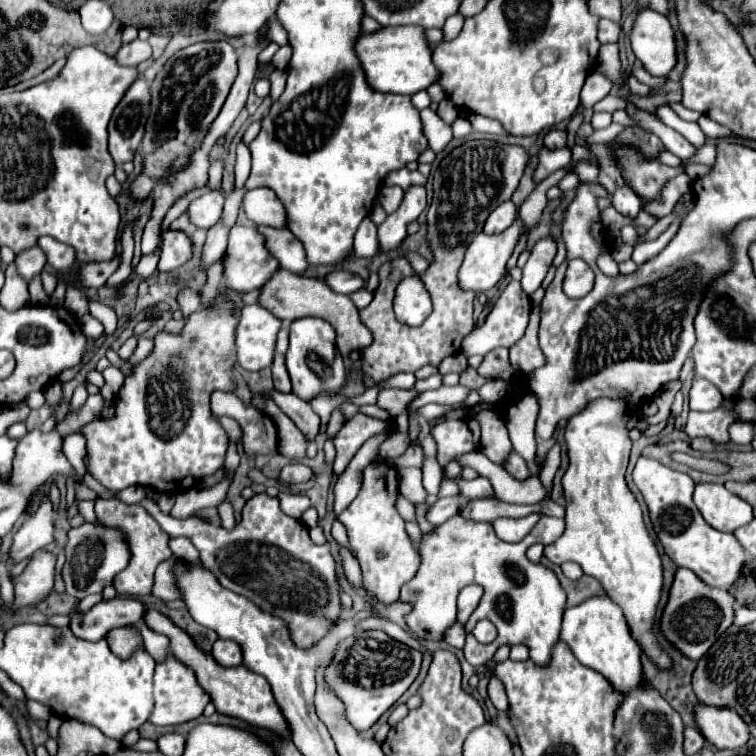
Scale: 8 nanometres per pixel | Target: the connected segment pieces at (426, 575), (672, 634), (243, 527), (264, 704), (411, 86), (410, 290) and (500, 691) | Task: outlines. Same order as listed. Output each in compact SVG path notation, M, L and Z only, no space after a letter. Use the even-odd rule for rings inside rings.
M451 517L447 523L439 525L435 529L433 535L423 535L423 541L417 545L419 553L421 553L421 567L417 571L417 575L407 581L401 587L401 601L411 603L413 611L405 617L409 629L413 631L413 635L417 635L419 639L427 639L427 641L441 641L443 631L455 623L455 611L457 611L457 593L471 583L477 583L483 587L483 597L477 605L477 609L473 611L473 615L469 617L465 629L467 629L467 643L465 643L465 659L473 665L473 667L483 667L497 651L497 647L501 645L527 645L529 649L529 659L541 667L549 665L551 661L551 651L559 641L559 631L561 631L561 619L563 619L563 611L565 611L565 591L561 589L557 575L547 569L541 563L531 563L525 557L525 551L535 543L549 545L557 541L561 537L561 533L565 530L565 521L563 518L557 517L541 517L537 521L537 525L533 527L533 531L527 534L525 539L521 539L519 543L505 543L501 541L491 523L473 523L473 521L465 521L463 517ZM481 619L489 619L493 621L493 625L497 627L497 639L491 645L483 645L473 637L473 625Z
M677 569L675 581L669 593L669 603L661 619L661 631L685 657L699 661L703 653L717 641L717 637L731 627L733 603L735 603L735 597L727 589L709 587L693 571Z
M261 495L246 501L241 521L231 531L201 523L199 517L173 519L161 513L155 501L151 503L151 515L169 537L189 537L199 549L203 565L213 569L221 585L247 597L263 611L283 619L299 649L311 649L339 619L341 587L329 543L315 545L301 521L287 521L277 497Z
M149 609L149 613L145 613L145 625L149 625L151 629L157 629L157 633L165 633L171 639L171 643L169 643L171 653L177 655L177 659L185 661L195 671L197 681L213 697L213 703L215 703L219 713L225 713L225 715L231 715L231 717L239 717L241 721L247 721L247 723L263 727L263 729L277 731L281 735L287 733L287 721L283 719L283 713L277 707L277 703L273 699L273 693L271 693L271 687L269 687L265 677L253 673L245 665L237 665L237 667L223 667L223 665L219 665L217 661L213 661L211 653L205 653L203 649L199 649L195 645L195 641L193 641L193 637L189 633L179 629L169 617L159 613L157 609Z
M419 25L409 27L383 27L377 33L363 35L357 41L357 55L363 63L369 85L381 93L415 95L439 81L439 71L433 63L425 29Z
M405 277L395 293L395 315L401 323L417 327L431 313L431 297L417 277Z
M494 675L488 684L488 696L497 710L507 712L509 709L508 698L503 684Z

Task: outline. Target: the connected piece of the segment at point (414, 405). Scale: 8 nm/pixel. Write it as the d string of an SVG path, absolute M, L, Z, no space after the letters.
M463 385L452 387L441 386L441 389L428 390L420 393L407 407L408 411L418 410L427 403L437 403L440 405L455 405L465 401L467 393L471 389Z

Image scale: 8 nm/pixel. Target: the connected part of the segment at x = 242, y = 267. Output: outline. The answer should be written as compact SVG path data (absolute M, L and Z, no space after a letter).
M241 225L231 227L225 273L223 273L223 283L225 283L227 289L243 291L243 293L259 289L277 273L277 269L281 269L279 261L267 251L265 237L255 227L241 227Z

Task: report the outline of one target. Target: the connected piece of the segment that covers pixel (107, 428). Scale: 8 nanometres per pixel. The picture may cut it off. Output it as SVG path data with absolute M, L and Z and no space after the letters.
M217 297L213 305L191 313L181 333L161 331L153 337L153 351L125 377L121 391L115 397L115 419L93 421L83 427L89 453L89 473L111 491L121 491L129 485L149 485L161 493L183 493L193 485L213 475L223 467L227 453L227 433L213 417L209 397L213 391L235 391L235 303L227 297Z

